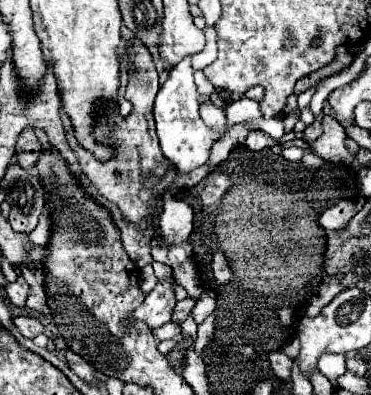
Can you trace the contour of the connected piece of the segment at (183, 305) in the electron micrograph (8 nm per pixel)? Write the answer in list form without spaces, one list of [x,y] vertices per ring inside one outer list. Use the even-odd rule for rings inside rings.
[[[186,298],[186,300],[180,300],[180,302],[176,304],[176,308],[174,308],[174,314],[172,314],[172,320],[174,320],[174,322],[184,322],[184,320],[188,318],[188,314],[190,314],[192,306],[194,306],[194,300],[192,300],[192,298]]]

